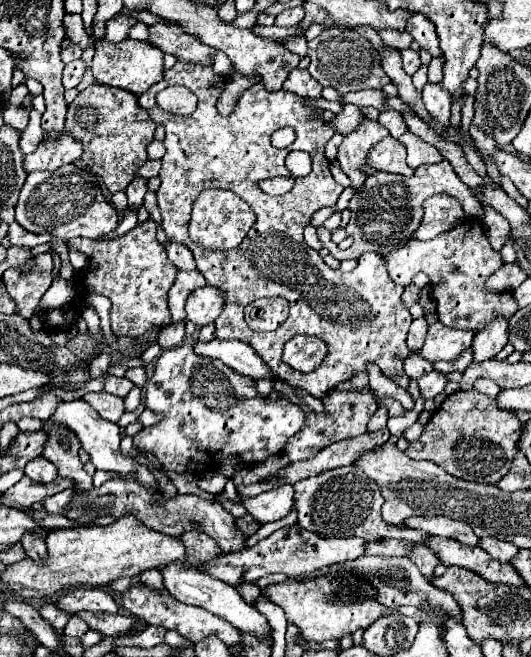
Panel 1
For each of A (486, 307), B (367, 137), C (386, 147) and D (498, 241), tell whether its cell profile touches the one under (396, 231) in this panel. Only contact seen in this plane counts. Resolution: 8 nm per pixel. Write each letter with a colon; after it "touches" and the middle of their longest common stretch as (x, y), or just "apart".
A: touches (398, 248)
B: touches (362, 184)
C: touches (396, 174)
D: touches (483, 211)

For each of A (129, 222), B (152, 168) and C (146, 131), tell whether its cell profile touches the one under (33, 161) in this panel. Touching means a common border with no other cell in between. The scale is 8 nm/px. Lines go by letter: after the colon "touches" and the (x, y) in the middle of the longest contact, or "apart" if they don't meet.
A: apart
B: apart
C: touches (79, 142)

